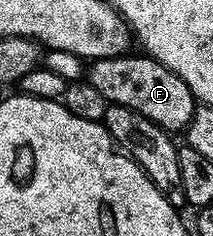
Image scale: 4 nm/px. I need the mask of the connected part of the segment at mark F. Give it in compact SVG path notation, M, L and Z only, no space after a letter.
M142 52L94 59L86 67L85 81L93 84L93 88L97 88L97 92L101 92L101 96L105 96L110 105L133 108L133 112L141 112L145 120L153 120L153 124L168 132L186 131L194 120L197 99L189 84L185 84L185 80L181 80L177 72L169 72L165 64Z

